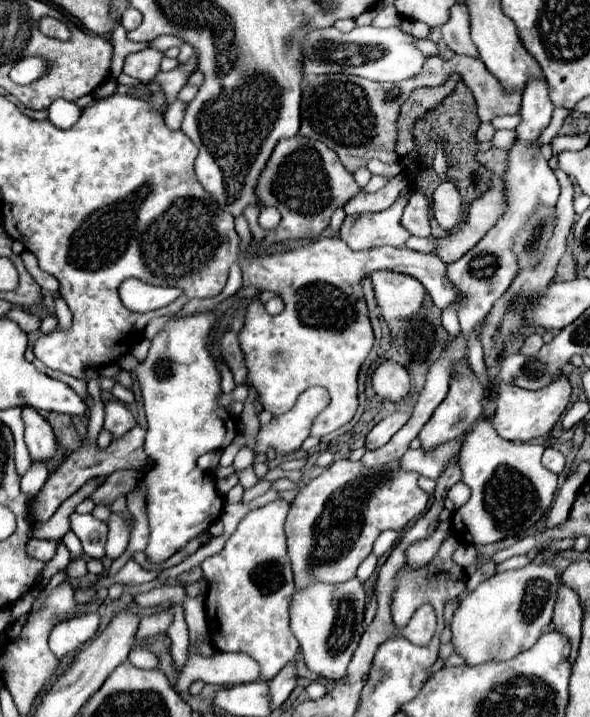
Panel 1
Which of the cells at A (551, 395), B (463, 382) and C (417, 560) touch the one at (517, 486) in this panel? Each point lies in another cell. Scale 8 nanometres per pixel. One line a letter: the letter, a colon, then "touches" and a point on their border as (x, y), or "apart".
A: touches (507, 439)
B: touches (470, 427)
C: touches (452, 527)

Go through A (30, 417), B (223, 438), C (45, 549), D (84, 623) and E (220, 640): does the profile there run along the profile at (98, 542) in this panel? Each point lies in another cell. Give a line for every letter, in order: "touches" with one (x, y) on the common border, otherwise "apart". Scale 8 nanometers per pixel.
A: apart
B: apart
C: apart
D: apart
E: apart

